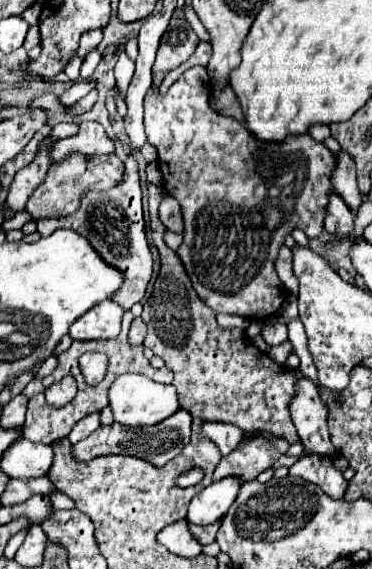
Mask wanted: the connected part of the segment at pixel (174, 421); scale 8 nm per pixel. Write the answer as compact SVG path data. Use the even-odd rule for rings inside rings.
M178 410L176 414L172 414L170 418L154 426L138 426L138 430L130 430L128 426L118 426L118 422L114 422L110 426L98 428L94 434L74 444L72 454L82 462L88 462L92 458L106 456L106 454L124 454L124 456L142 458L154 466L162 466L168 460L182 454L184 446L190 444L190 428L192 428L192 416L186 410Z

